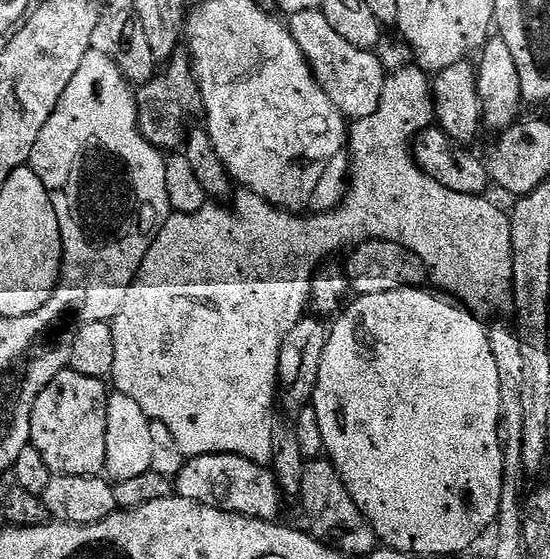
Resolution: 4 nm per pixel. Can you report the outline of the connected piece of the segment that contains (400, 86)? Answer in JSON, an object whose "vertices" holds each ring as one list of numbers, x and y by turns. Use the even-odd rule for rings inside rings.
{"vertices":[[410,64,404,70,388,73,387,83,385,84,385,92,381,96,381,104,377,104,377,112,373,112,373,116,365,116,364,118,356,118,350,123,349,126,349,185,347,188,347,194,343,198,343,203,333,210,325,210,322,214,308,213,304,216,299,212,292,212,290,210,280,210,271,202,268,202,266,198,257,196,250,192,239,192,234,195,233,203,235,202,235,210,226,210,226,205,223,204,208,204,199,209,196,214,177,214,172,213,168,218,165,228,161,228,161,232,157,236,157,240,153,240,153,244,149,248,149,252,145,256,145,260,141,264,139,269,139,277,135,279,135,282,129,288,129,292,125,292,125,304,121,304,121,312,117,312,117,316,111,322,113,328,113,372,111,373,110,381,115,382,114,389,120,394,130,396,132,400,137,400,137,404,141,404,141,408,147,413,147,417,152,422,160,422,165,424,165,428,169,428,169,432,173,432,173,440,177,440,177,448,181,448,181,452,187,458,196,458,197,456,205,456,206,454,236,454,241,456,245,460,253,460,259,466,267,466,273,456,273,432,277,425,277,419,275,419,275,406,277,410,277,383,279,381,279,357,281,356,281,344,285,344,285,336,289,336,289,332,293,332,293,324,305,317,305,311,308,309,311,300,311,281,315,279,316,274,319,273,323,262,330,254,335,254,338,250,346,251,348,248,354,248,359,245,360,242,392,242,393,244,401,244,405,248,409,248,409,252,413,252,417,256,421,256,421,260,427,265,429,271,430,281,440,291,446,292,454,301,464,305,476,318,480,320,490,319,492,316,499,316,503,309,510,307,513,302,513,291,515,288,515,265,513,264,513,232,511,231,511,216,506,209,502,210,495,202,490,202,490,197,480,196,477,194,458,194,453,192,449,188,445,188,445,184,437,184,437,180,430,178,424,170,421,170,418,164,415,162,415,151,413,149,413,140,418,136,421,130,428,130,428,128,436,121,435,117,435,95,433,93,433,82,430,77,424,71,420,70,418,65]]}

